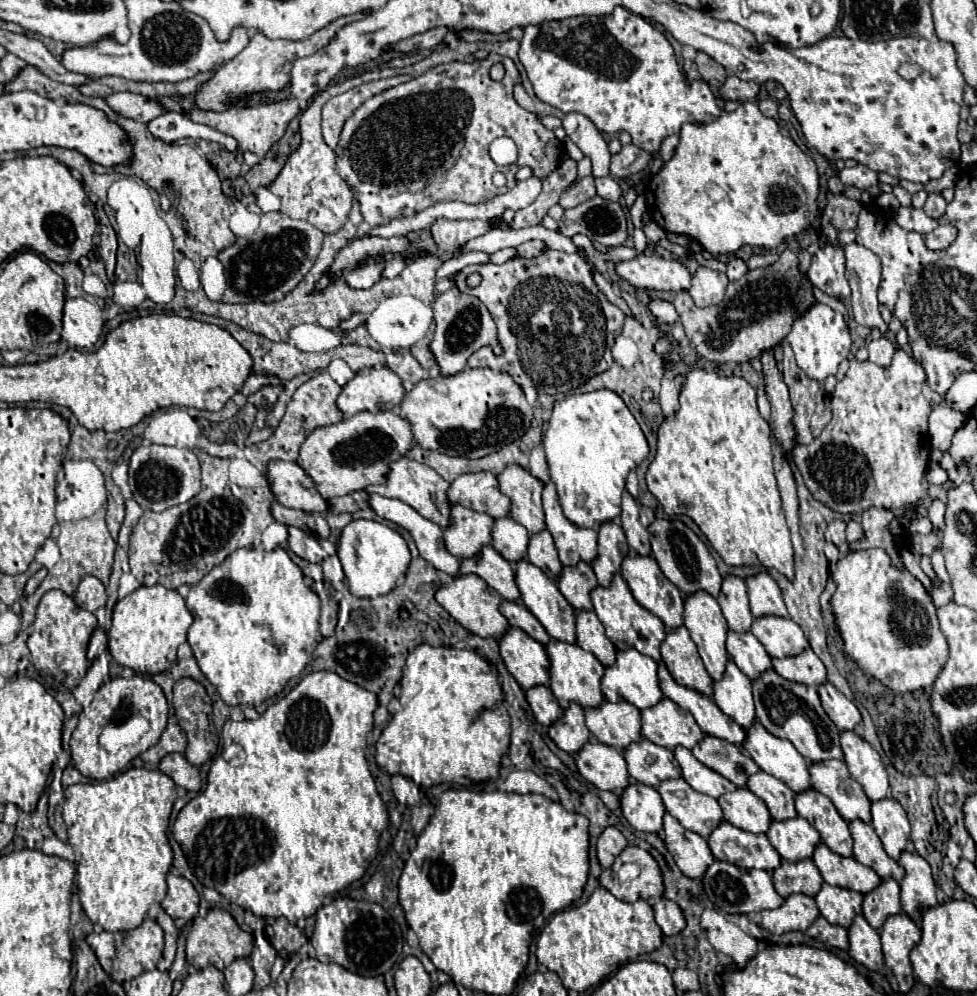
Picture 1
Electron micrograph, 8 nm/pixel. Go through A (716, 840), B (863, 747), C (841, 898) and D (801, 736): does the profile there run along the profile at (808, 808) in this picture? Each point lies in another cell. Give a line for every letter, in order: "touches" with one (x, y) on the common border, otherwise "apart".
A: apart
B: apart
C: apart
D: apart

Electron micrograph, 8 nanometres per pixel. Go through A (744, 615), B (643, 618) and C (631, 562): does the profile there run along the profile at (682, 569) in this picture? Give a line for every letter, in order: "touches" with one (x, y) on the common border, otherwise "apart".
A: touches (720, 587)
B: apart
C: touches (665, 575)

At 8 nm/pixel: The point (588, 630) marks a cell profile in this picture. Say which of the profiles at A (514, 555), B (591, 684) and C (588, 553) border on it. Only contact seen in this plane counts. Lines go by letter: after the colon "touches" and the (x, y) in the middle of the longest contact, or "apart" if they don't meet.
A: apart
B: touches (591, 653)
C: apart

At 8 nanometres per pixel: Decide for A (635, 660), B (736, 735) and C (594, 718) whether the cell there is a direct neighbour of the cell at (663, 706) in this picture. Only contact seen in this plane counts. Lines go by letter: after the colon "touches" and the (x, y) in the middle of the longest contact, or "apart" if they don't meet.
A: touches (653, 704)
B: touches (687, 711)
C: touches (640, 723)

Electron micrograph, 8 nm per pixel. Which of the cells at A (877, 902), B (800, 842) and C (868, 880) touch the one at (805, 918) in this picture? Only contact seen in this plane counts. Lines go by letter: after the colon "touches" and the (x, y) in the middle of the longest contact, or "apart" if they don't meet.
A: apart
B: apart
C: apart

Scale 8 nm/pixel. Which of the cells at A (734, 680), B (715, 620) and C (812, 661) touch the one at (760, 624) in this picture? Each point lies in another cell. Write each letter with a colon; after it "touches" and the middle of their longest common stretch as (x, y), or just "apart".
A: apart
B: apart
C: touches (789, 655)

